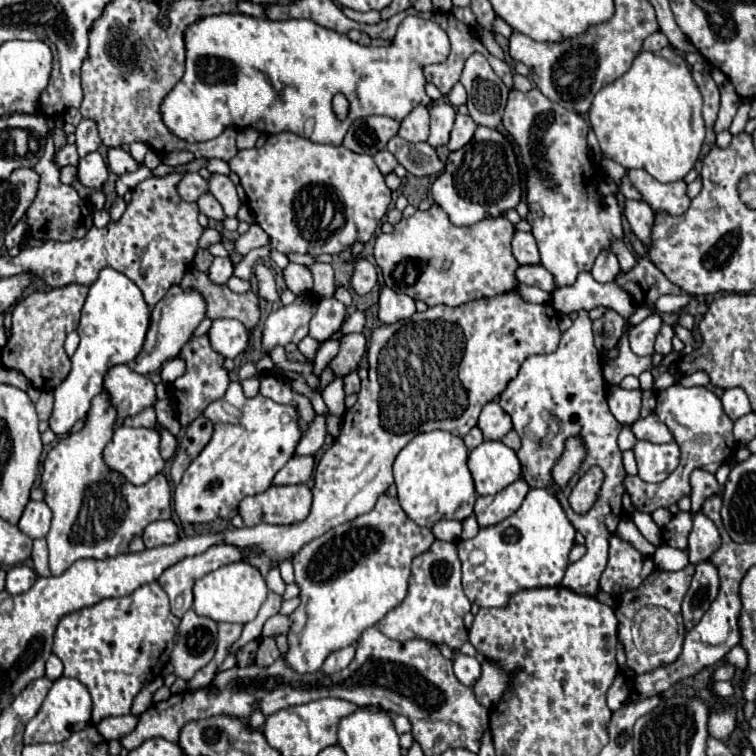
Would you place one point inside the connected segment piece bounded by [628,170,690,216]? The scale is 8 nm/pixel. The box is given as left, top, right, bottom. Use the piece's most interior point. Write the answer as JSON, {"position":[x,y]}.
{"position":[670,198]}

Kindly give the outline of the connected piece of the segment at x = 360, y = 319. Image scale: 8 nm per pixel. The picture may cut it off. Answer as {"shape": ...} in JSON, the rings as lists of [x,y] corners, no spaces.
{"shape":[[[356,310],[356,312],[344,322],[342,334],[348,334],[348,332],[362,332],[364,324],[366,324],[366,314],[364,314],[364,310]]]}

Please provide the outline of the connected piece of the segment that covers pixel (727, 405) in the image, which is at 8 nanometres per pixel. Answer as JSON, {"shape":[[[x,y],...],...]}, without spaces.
{"shape":[[[728,388],[722,396],[722,406],[732,420],[738,420],[750,412],[750,402],[742,388]]]}

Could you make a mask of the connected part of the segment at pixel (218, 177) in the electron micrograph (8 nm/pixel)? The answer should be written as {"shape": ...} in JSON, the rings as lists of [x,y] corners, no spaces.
{"shape":[[[210,174],[208,178],[208,190],[210,194],[222,204],[222,210],[226,216],[236,216],[240,208],[240,198],[236,194],[236,186],[232,180],[224,174]]]}

